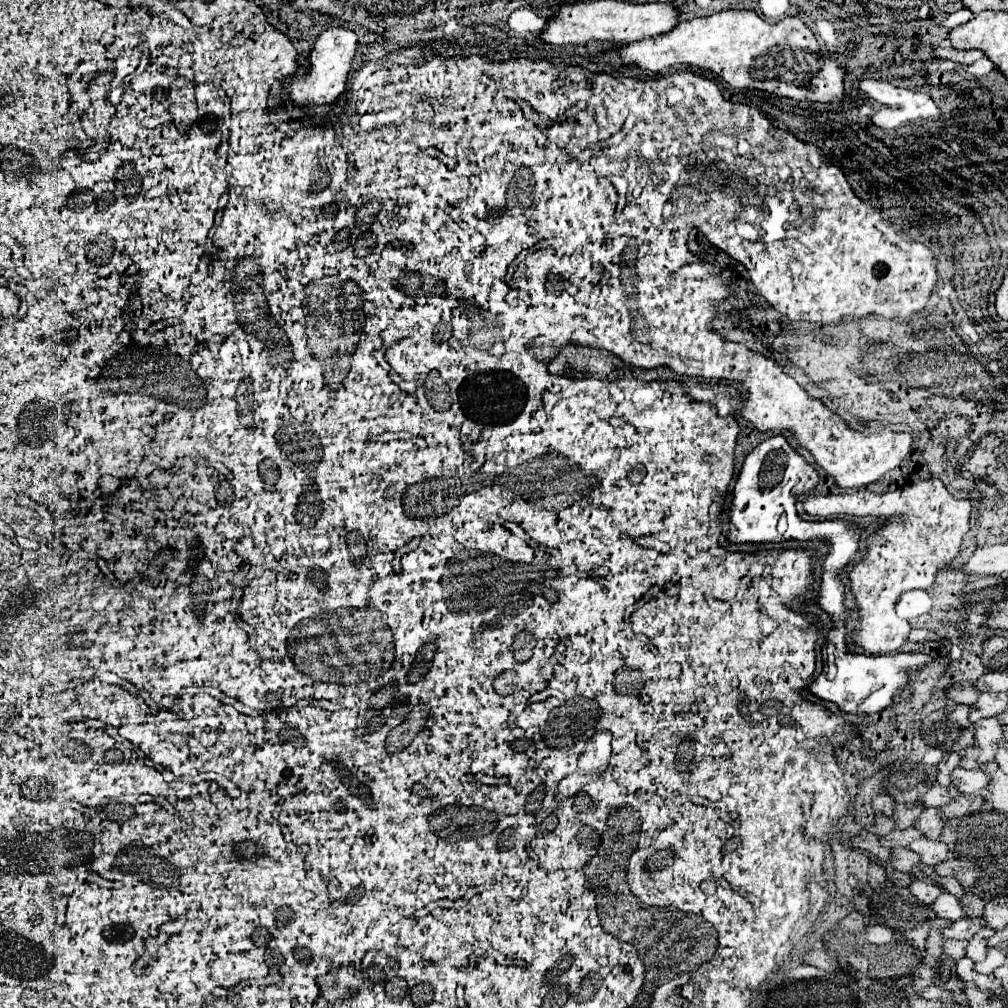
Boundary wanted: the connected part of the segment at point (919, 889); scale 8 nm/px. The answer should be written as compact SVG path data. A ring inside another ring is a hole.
M911 881L909 891L913 897L917 897L925 905L931 905L935 901L935 897L943 893L935 883L927 883L927 881Z

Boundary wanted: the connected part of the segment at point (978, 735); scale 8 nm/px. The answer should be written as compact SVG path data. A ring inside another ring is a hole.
M995 717L975 723L975 745L979 747L977 763L993 761L999 739L1003 739L1003 725Z

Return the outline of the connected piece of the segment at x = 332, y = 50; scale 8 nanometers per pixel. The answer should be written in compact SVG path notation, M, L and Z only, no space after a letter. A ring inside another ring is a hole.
M331 27L327 31L323 31L315 45L313 51L309 55L309 71L305 79L293 79L291 83L291 91L289 91L289 103L301 107L301 109L309 109L313 105L333 105L339 95L345 91L347 85L347 75L351 71L351 61L355 57L355 49L357 49L357 35L345 27Z

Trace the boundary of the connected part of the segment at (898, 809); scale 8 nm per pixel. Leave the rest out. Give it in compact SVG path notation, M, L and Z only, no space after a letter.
M897 803L895 809L893 809L895 827L897 827L897 829L907 829L907 827L911 827L923 809L925 809L925 807L919 805L919 803L915 803L915 805L911 805L911 803L909 803L909 805L899 805L899 803Z

